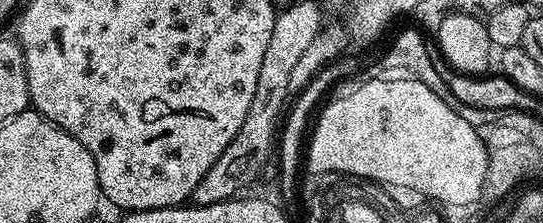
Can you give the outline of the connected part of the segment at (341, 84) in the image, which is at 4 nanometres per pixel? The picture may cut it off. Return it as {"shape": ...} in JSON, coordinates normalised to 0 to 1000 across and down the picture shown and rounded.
{"shape":[[[634,247],[610,287],[600,291],[593,318],[582,327],[580,350],[547,422],[534,457],[525,507],[525,538],[517,561],[517,610],[510,632],[510,722],[514,704],[514,830],[521,843],[521,883],[529,901],[545,897],[547,852],[554,830],[554,709],[562,686],[562,655],[587,538],[595,484],[641,390],[652,386],[663,359],[672,309],[672,274],[661,256]]]}

